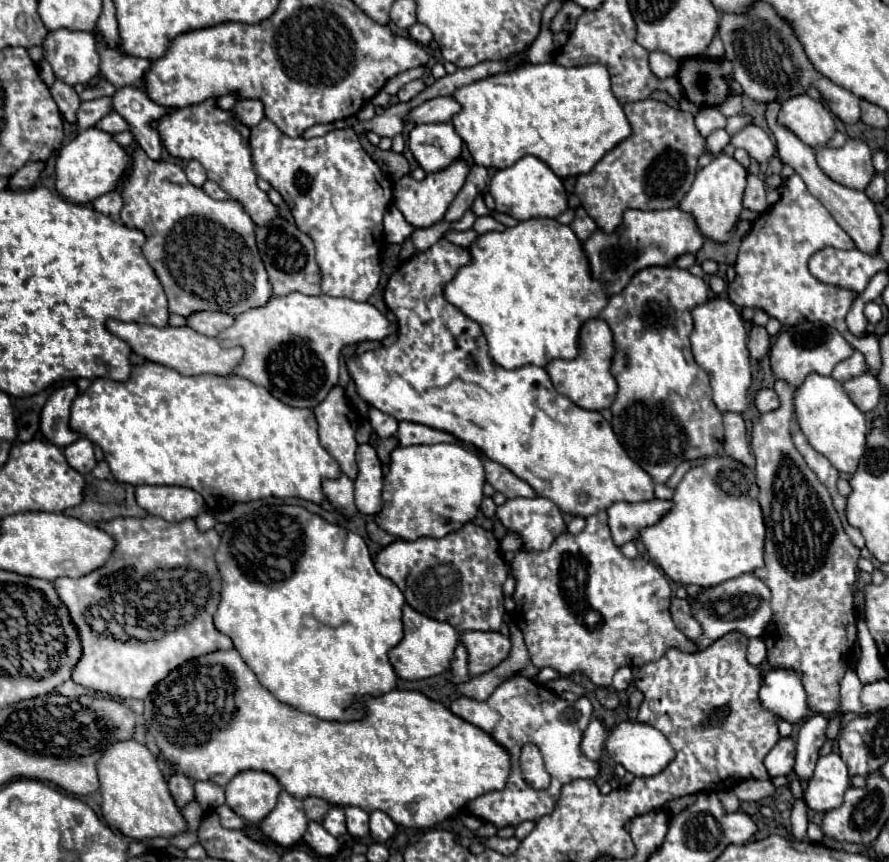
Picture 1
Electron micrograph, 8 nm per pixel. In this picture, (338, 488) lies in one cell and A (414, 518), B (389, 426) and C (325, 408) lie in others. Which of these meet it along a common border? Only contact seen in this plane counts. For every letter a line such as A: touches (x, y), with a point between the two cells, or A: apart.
A: apart
B: apart
C: touches (348, 476)

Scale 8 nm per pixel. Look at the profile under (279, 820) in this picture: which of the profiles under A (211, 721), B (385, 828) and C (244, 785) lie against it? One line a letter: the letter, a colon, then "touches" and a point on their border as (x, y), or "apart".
A: touches (292, 794)
B: apart
C: touches (271, 809)

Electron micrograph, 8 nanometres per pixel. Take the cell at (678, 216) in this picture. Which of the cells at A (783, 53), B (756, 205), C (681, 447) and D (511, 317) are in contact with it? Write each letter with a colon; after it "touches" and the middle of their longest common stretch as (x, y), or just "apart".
A: apart
B: apart
C: touches (637, 272)
D: touches (591, 271)

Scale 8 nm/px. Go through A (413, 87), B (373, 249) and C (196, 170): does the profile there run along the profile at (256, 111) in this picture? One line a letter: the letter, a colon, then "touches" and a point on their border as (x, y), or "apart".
A: apart
B: touches (257, 123)
C: apart

